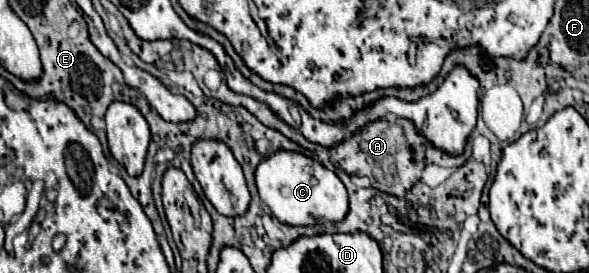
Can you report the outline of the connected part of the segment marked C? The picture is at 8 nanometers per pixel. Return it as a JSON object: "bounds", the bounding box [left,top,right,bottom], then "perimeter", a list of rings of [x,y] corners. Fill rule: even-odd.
{"bounds":[256,152,348,226],"perimeter":[[[276,152],[264,158],[256,168],[256,186],[272,216],[288,226],[342,222],[348,214],[348,192],[340,178],[320,162],[298,152]]]}

